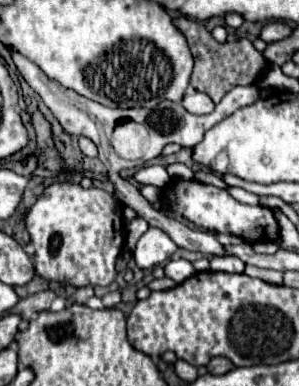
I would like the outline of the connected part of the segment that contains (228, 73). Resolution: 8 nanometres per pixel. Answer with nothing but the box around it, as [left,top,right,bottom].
[172,17,268,103]

